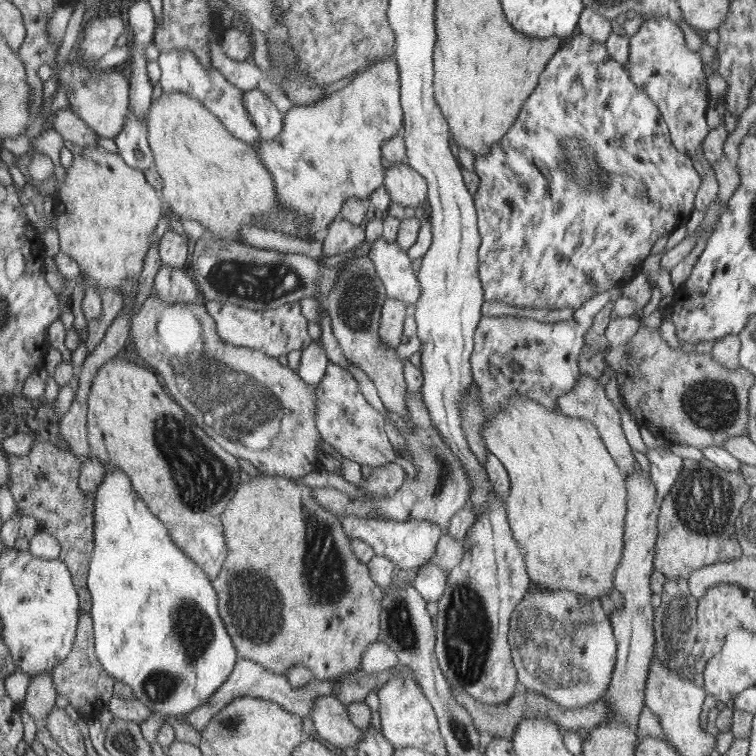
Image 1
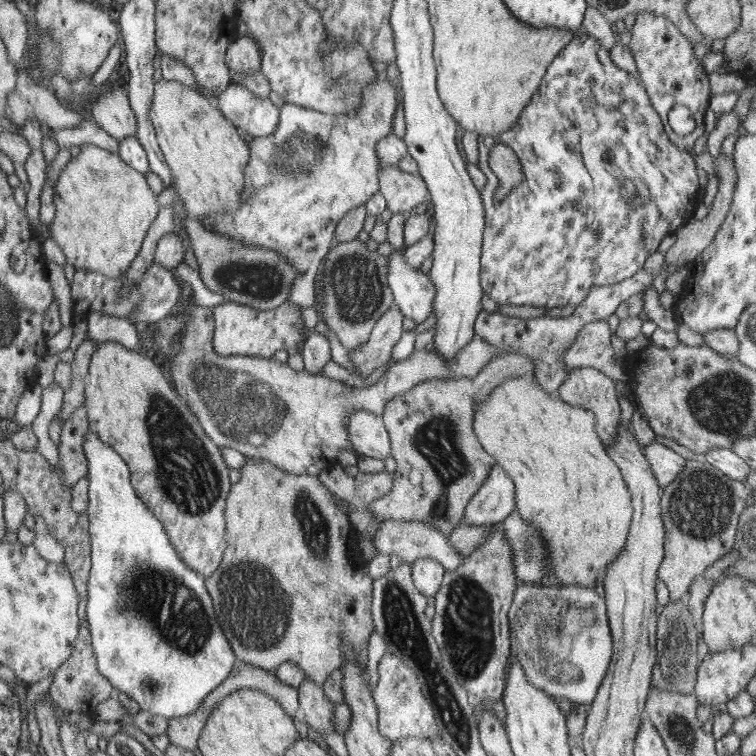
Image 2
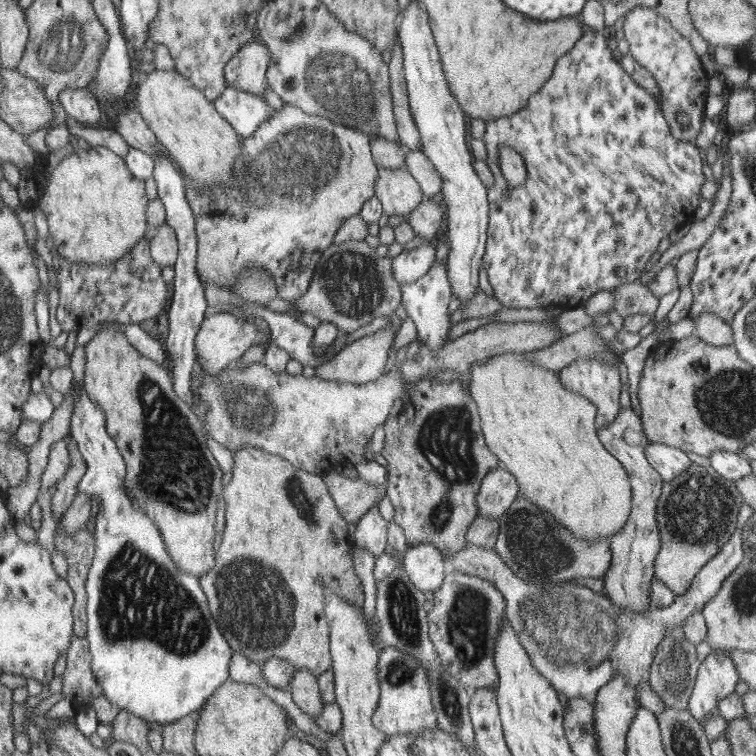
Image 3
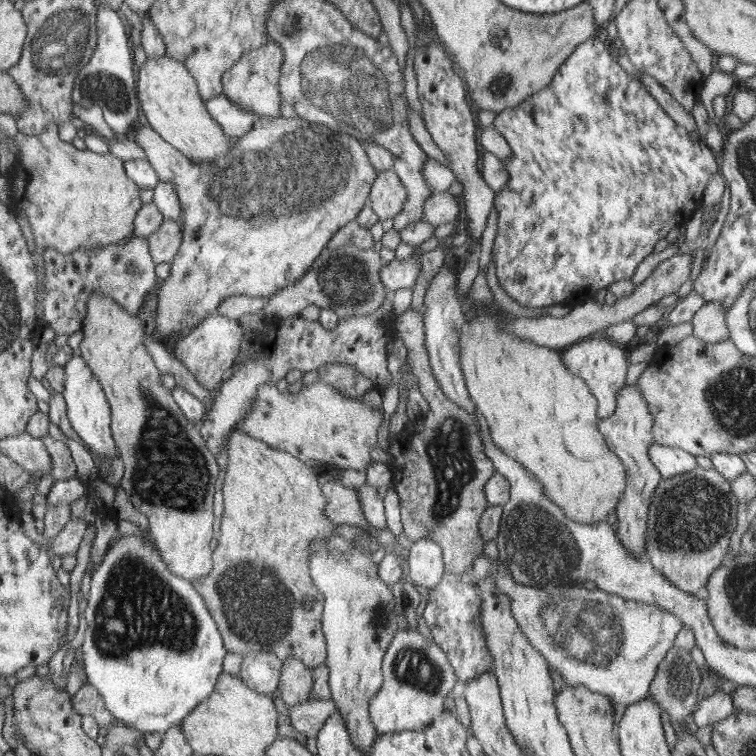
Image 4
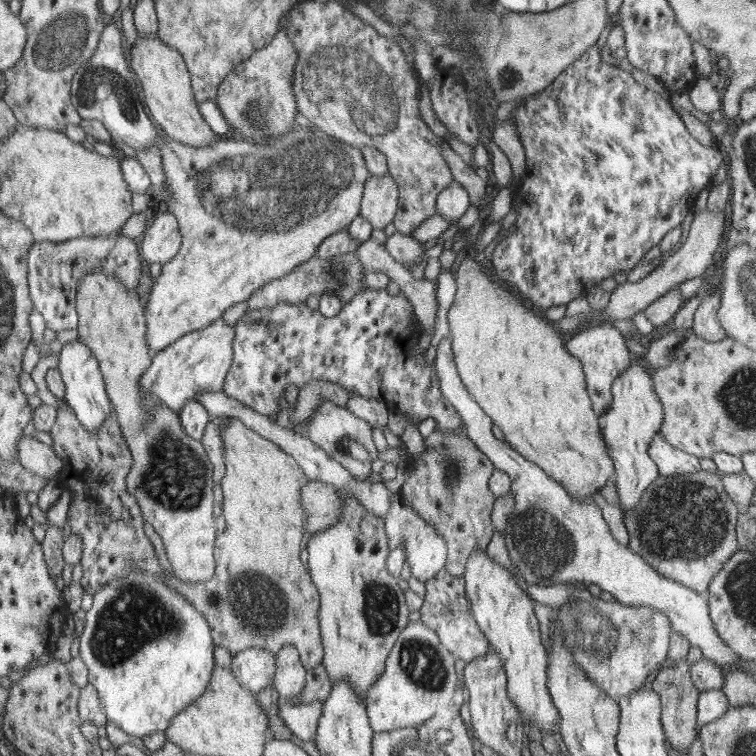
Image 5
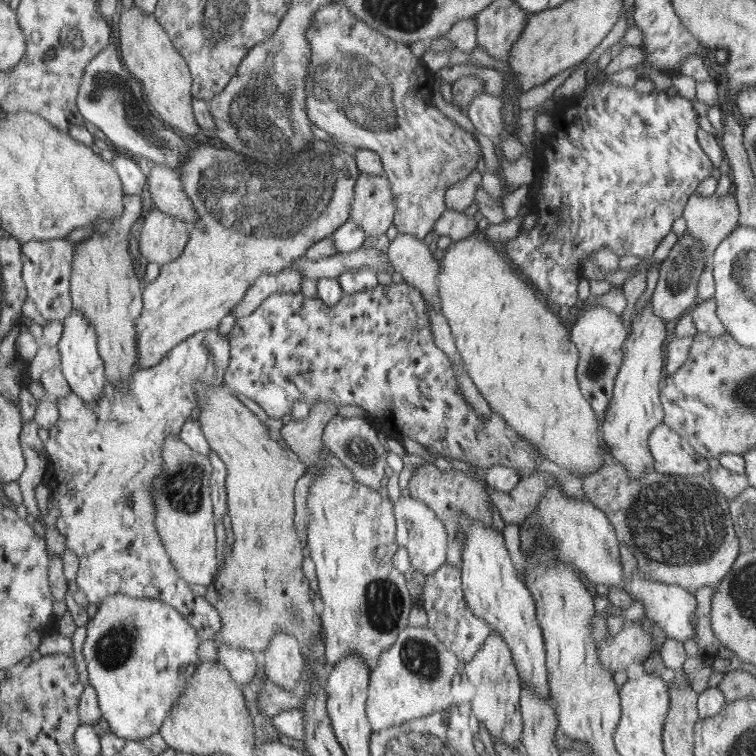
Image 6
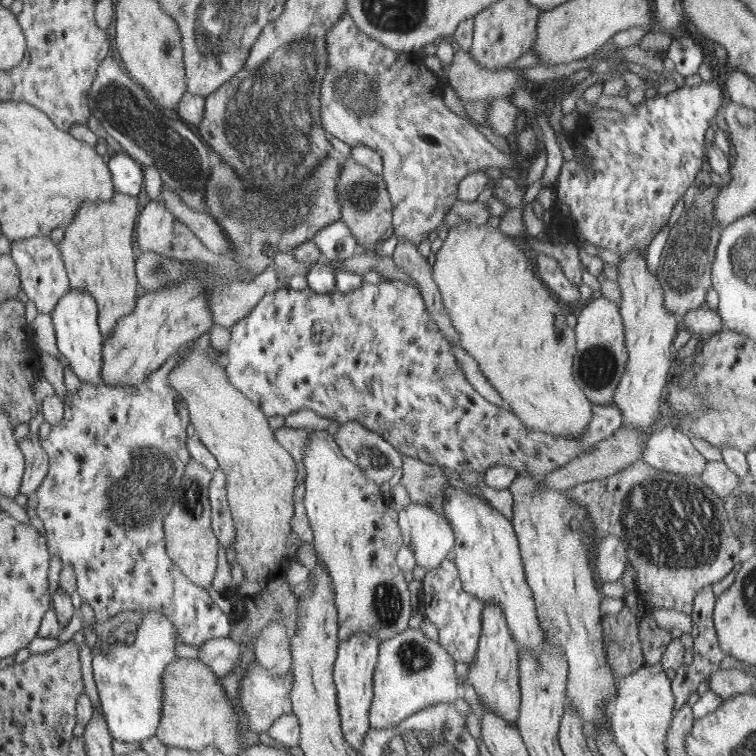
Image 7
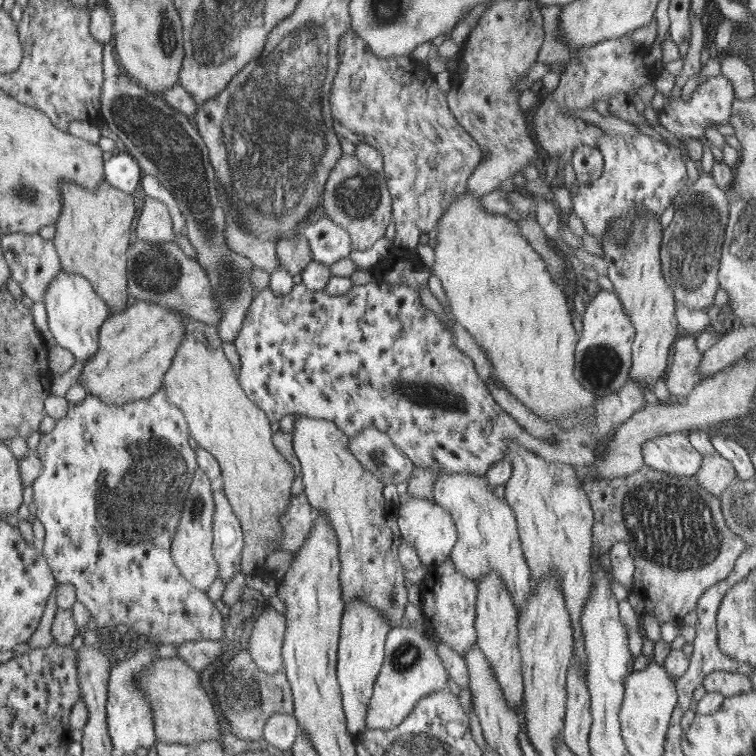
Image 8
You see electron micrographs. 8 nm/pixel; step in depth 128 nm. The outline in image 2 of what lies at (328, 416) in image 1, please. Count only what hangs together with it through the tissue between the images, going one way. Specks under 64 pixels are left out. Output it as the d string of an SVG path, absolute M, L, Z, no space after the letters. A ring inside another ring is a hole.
M363 409L351 411L345 417L351 450L357 456L384 459L391 454L391 442L383 418Z

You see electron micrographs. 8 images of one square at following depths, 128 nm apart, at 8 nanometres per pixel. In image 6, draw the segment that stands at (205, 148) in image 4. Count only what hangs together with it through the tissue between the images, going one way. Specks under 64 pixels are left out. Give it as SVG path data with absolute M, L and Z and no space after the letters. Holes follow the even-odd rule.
M133 4L129 8L122 8L117 22L117 36L119 36L119 52L125 68L128 68L129 72L141 82L141 88L144 88L150 106L163 124L187 138L203 139L205 135L193 118L190 103L192 78L188 72L187 62L177 52L171 38L156 17L144 13Z

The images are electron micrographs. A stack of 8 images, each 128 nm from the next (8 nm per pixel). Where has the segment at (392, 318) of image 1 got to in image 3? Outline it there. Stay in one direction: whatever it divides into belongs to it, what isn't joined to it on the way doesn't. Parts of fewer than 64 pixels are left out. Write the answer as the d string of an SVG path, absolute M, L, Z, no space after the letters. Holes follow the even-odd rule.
M385 326L370 336L363 336L355 342L347 344L330 360L323 361L314 367L314 375L323 380L333 380L341 383L363 384L373 382L384 374L385 360L391 350L391 344L395 338L393 326Z

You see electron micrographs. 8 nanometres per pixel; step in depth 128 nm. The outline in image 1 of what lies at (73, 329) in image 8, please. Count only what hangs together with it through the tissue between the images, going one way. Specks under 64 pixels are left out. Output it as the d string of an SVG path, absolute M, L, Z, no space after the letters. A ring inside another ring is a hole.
M105 463L103 465L104 475L102 481L93 492L93 541L95 546L92 548L90 562L88 563L88 575L86 576L86 587L90 594L90 611L88 615L92 616L93 619L97 657L100 664L103 665L105 672L108 672L108 675L115 680L126 684L132 690L133 697L151 710L151 712L162 712L174 716L185 715L207 702L223 686L236 664L236 659L238 658L236 647L232 644L228 631L221 624L220 615L217 614L216 591L212 588L212 583L206 576L206 573L200 565L193 562L175 544L164 527L164 523L156 516L153 516L153 513L148 509L144 501L132 489L128 476L121 469L111 464Z

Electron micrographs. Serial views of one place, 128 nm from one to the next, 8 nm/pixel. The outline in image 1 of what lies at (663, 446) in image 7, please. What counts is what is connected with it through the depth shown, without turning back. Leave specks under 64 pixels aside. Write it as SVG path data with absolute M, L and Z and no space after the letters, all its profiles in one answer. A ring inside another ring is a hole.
M647 448L646 459L648 460L648 470L651 482L655 487L655 502L659 506L663 497L673 486L675 479L679 476L682 459L664 448Z

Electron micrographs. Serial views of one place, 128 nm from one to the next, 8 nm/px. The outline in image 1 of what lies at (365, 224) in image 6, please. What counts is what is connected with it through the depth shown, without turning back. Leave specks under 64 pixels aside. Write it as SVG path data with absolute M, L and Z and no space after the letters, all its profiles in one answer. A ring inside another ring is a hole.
M405 162L389 164L384 169L384 189L391 202L419 209L427 197L427 182Z

